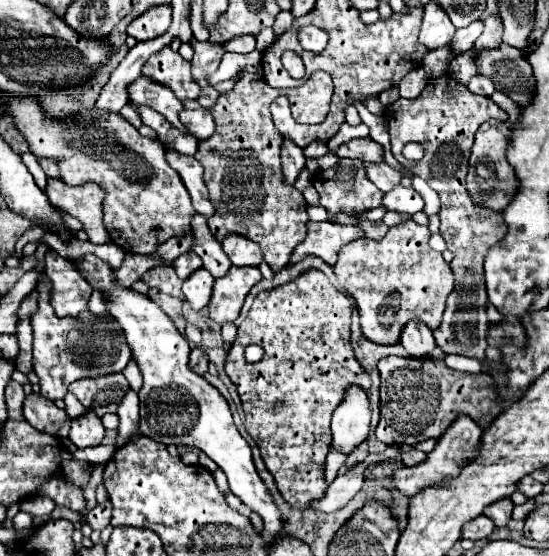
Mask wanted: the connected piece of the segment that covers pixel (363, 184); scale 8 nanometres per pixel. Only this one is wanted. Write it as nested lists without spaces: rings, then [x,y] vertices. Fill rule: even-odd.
[[[341,158],[337,162],[337,166],[331,166],[331,168],[323,170],[321,178],[323,180],[313,180],[313,186],[321,196],[319,204],[329,212],[329,218],[327,218],[329,222],[337,222],[339,212],[355,216],[355,214],[363,214],[367,210],[373,210],[373,208],[381,206],[383,194],[381,194],[381,190],[377,190],[377,186],[373,186],[373,182],[369,182],[369,178],[365,178],[365,170],[363,170],[361,160]]]

